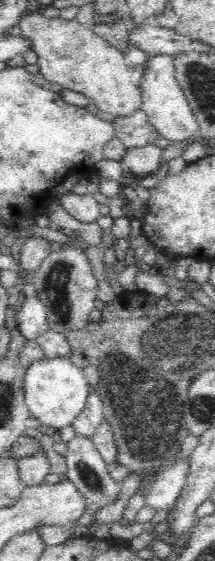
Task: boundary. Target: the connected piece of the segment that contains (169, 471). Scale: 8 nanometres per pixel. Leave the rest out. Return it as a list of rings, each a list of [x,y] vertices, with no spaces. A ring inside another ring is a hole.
[[[191,456],[177,460],[175,464],[167,466],[156,475],[155,485],[152,487],[145,506],[158,510],[169,509],[178,502],[191,473]]]

